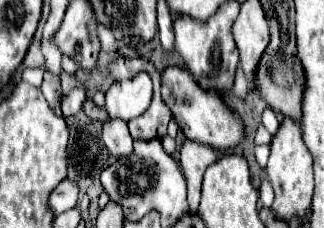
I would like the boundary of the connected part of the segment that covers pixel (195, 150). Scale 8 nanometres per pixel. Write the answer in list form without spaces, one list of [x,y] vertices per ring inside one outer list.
[[[185,141],[179,151],[179,167],[187,181],[187,203],[191,211],[197,211],[201,199],[201,181],[205,169],[215,163],[219,153],[213,147],[207,147],[197,141]]]

